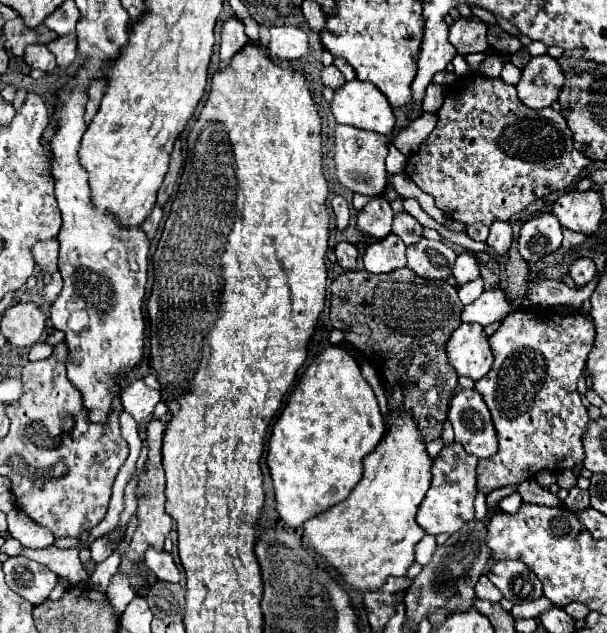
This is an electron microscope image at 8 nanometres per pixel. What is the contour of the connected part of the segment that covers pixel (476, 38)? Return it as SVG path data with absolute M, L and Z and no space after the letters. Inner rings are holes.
M459 17L449 27L449 41L463 57L469 53L483 53L489 49L487 31L489 23L481 21L479 17Z

